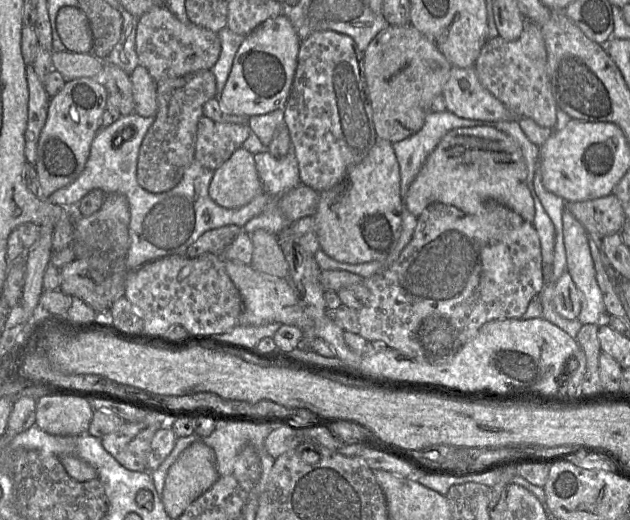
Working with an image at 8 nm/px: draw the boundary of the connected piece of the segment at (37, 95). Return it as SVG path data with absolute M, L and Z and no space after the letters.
M32 64L26 65L26 78L29 97L24 154L27 162L34 165L39 136L47 119L50 98Z

